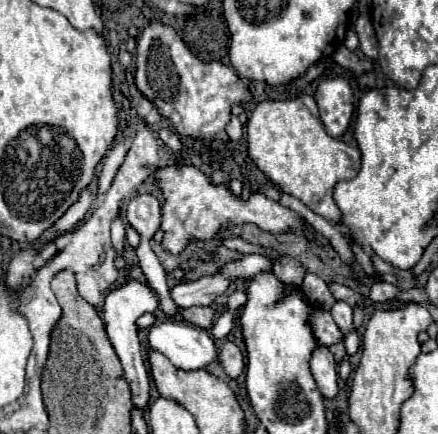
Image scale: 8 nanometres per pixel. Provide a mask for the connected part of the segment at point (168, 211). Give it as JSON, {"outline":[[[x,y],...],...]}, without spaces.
{"outline":[[[194,165],[188,167],[164,167],[156,171],[156,177],[162,187],[164,205],[162,205],[162,229],[164,239],[162,245],[170,253],[182,253],[190,239],[212,239],[220,229],[226,225],[240,225],[240,223],[254,223],[260,229],[278,235],[292,229],[304,229],[306,221],[296,211],[282,207],[278,201],[270,201],[260,193],[250,195],[248,203],[240,197],[234,197],[230,189],[224,185],[212,185],[210,179]]]}

